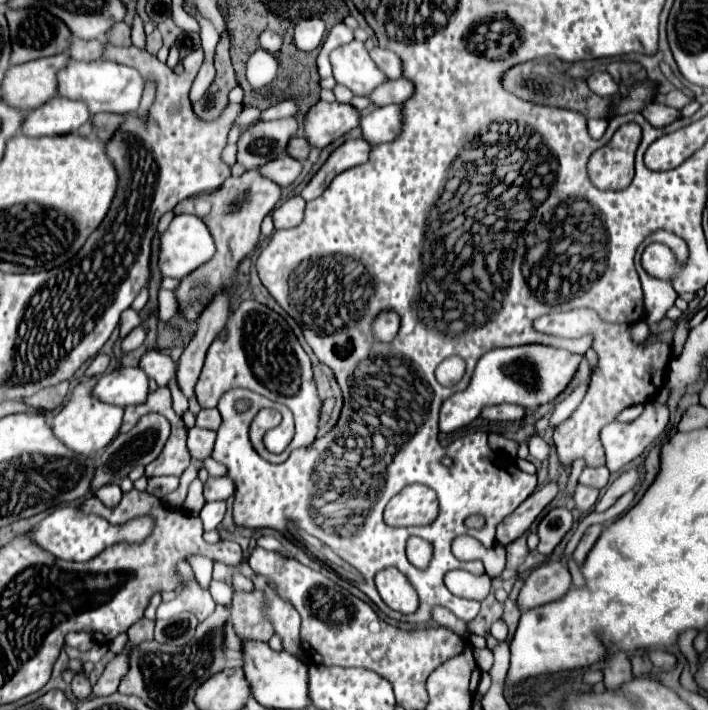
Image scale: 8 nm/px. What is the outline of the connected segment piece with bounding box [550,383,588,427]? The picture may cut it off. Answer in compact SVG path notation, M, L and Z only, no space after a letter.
M582 383L582 385L578 385L562 403L558 403L558 407L554 409L554 415L552 415L552 419L550 419L550 427L558 425L558 423L562 423L564 419L570 417L570 413L580 405L580 401L582 401L586 389L588 389L588 385Z

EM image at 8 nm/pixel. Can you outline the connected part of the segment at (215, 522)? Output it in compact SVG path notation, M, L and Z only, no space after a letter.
M212 501L212 503L206 503L200 511L200 519L204 523L204 529L210 531L214 527L218 527L222 523L226 515L226 501Z

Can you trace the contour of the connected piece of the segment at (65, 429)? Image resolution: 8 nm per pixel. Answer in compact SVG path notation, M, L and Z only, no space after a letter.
M94 377L78 383L72 389L62 411L52 419L52 429L54 429L56 437L60 441L64 441L66 447L70 447L72 451L82 453L82 455L90 455L90 453L104 449L118 435L120 425L122 425L122 417L124 417L124 407L116 407L116 405L110 405L110 403L96 399L96 395L92 395L94 387L96 387Z

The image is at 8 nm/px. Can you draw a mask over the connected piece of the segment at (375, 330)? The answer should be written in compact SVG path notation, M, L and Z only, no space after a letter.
M382 311L372 323L372 337L380 343L390 343L400 327L400 317L394 311Z

